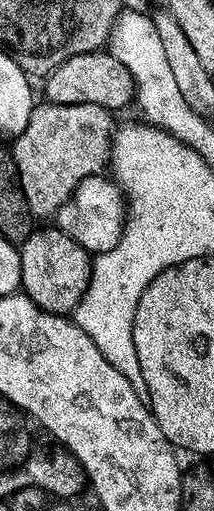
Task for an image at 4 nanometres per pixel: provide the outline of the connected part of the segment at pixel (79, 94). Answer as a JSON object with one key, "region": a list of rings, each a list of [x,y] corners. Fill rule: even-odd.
{"region":[[[109,51],[72,55],[72,59],[60,63],[60,67],[46,74],[44,84],[45,100],[51,105],[95,105],[117,111],[129,101],[131,104],[136,97],[134,80],[128,67],[124,67],[124,63],[120,63],[120,59],[116,59]]]}

